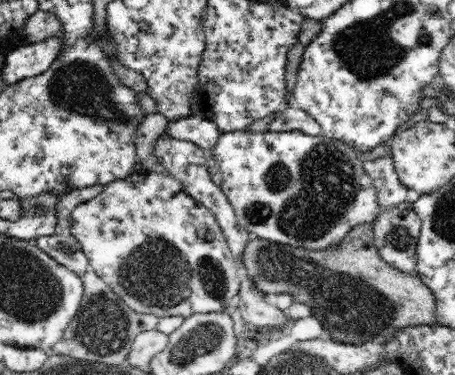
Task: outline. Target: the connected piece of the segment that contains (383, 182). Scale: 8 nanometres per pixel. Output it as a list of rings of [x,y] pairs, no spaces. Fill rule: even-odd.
[[[391,156],[363,162],[364,170],[371,176],[378,203],[382,209],[393,209],[407,202],[407,188],[399,181]]]

